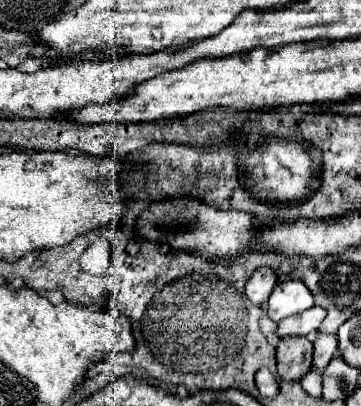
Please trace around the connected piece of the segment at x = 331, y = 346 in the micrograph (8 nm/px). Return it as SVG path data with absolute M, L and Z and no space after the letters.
M317 333L315 339L315 353L313 353L313 367L315 369L325 369L331 357L337 353L337 337L335 335L325 335Z

